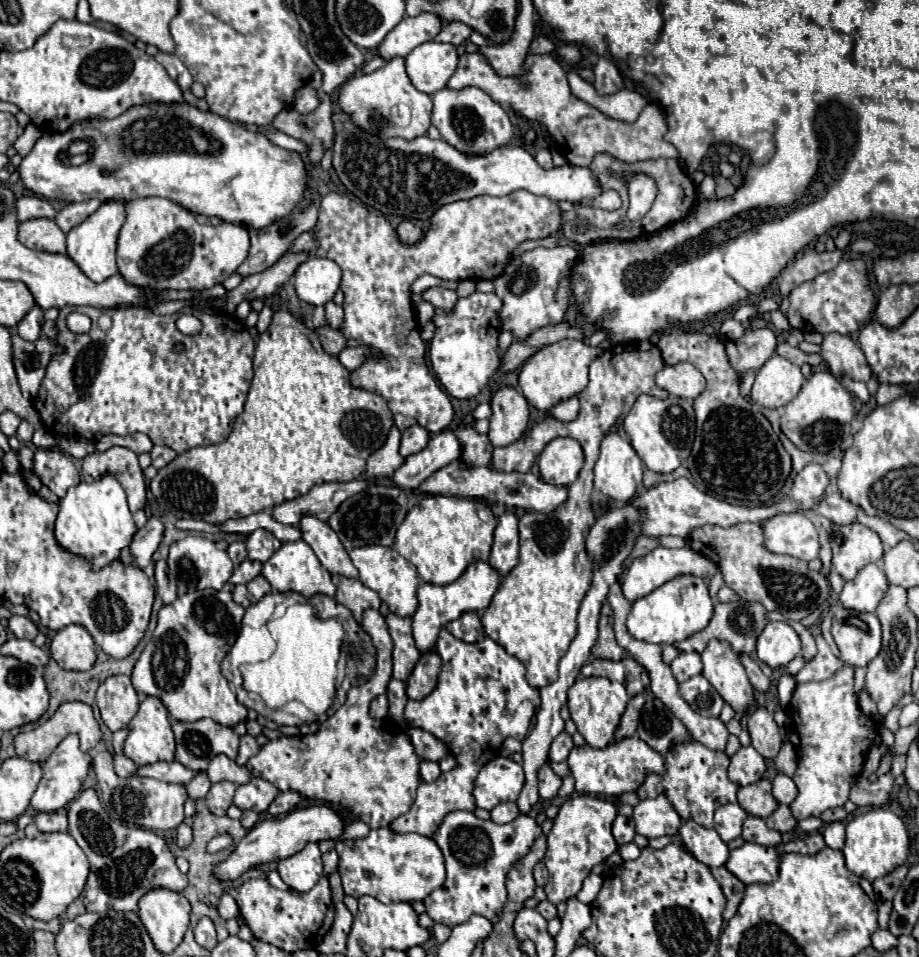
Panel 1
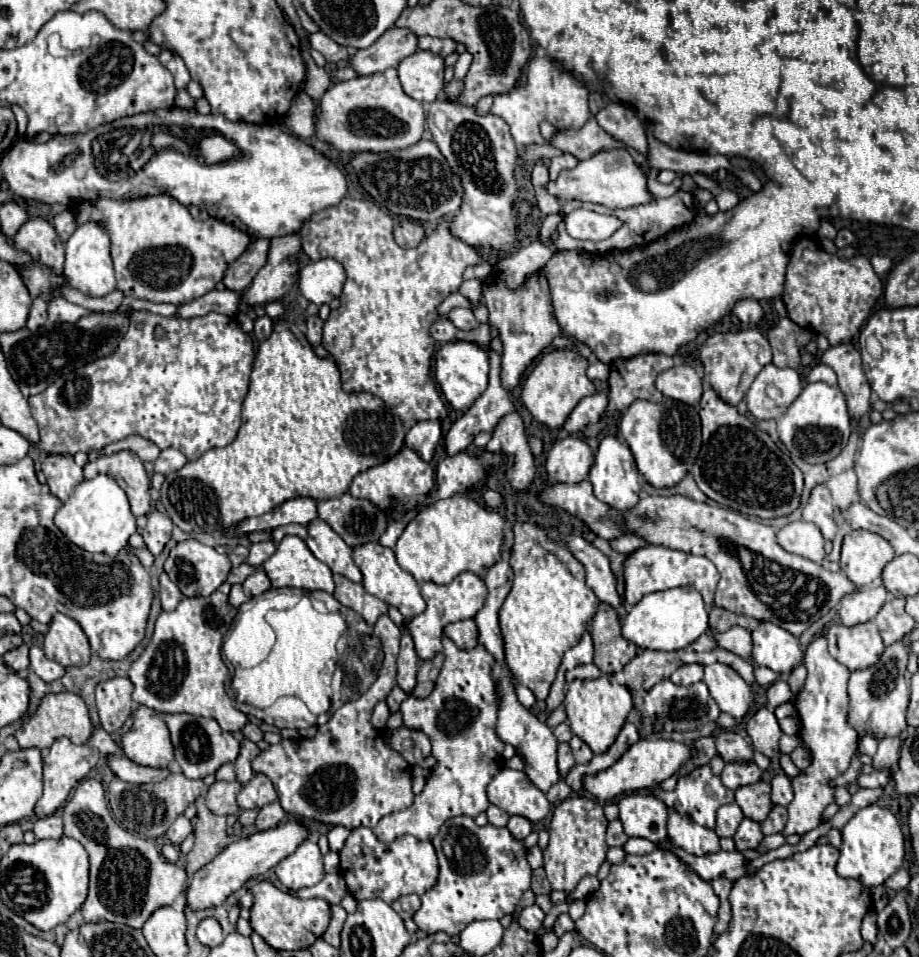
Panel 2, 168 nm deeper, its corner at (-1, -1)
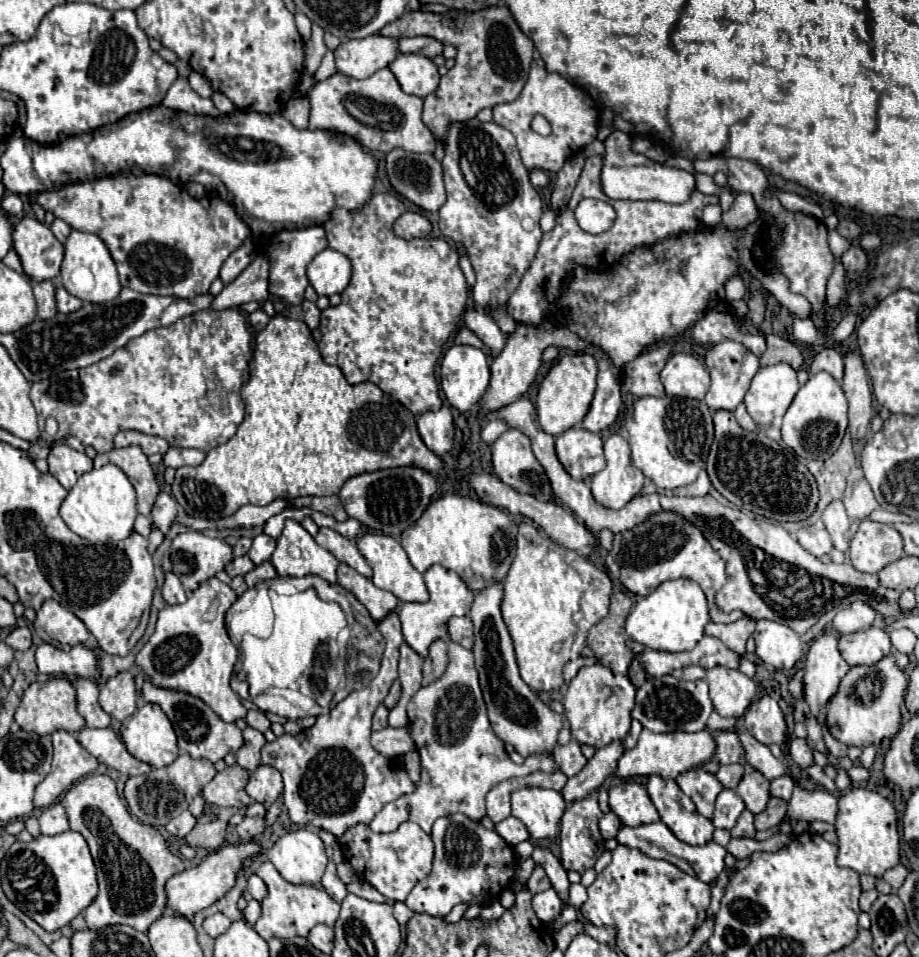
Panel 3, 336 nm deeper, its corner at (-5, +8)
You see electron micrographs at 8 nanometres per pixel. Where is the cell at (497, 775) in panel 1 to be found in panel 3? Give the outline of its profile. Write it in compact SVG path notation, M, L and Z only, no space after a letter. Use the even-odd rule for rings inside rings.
M519 789L511 797L513 815L523 821L531 839L545 841L559 837L559 821L565 811L565 801L553 789Z

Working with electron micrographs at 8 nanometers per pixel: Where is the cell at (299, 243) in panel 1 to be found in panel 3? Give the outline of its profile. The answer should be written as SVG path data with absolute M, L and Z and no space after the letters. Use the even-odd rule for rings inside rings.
M257 255L253 263L213 299L211 309L233 309L249 301L269 299L269 261L265 255Z

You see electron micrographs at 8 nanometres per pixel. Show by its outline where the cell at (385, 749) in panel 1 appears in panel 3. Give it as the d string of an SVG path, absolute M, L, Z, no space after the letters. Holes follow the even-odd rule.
M389 615L383 621L377 623L381 635L385 637L385 653L381 657L381 669L373 681L363 687L361 691L353 691L349 697L345 697L341 703L337 703L327 715L319 715L315 725L301 731L299 735L283 735L277 737L273 743L267 743L261 751L263 759L261 763L275 767L285 781L285 807L289 809L289 817L297 825L315 825L325 831L331 831L333 835L341 837L347 829L351 829L357 823L371 823L371 819L381 811L383 805L399 799L405 793L411 793L415 789L413 781L409 779L407 771L399 765L399 761L385 759L379 755L371 743L371 717L375 709L381 705L381 701L387 697L391 683L397 679L397 659L399 659L399 645L403 643L401 635L401 623L397 615Z

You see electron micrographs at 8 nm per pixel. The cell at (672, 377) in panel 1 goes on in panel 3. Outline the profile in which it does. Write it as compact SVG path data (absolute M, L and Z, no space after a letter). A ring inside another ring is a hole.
M675 353L661 371L661 383L669 397L703 399L709 389L707 367L693 355Z

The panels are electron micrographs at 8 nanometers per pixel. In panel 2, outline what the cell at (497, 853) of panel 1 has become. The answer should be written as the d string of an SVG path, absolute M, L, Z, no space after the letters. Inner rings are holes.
M455 816L447 820L439 834L433 838L433 846L439 858L439 880L437 884L421 896L421 908L415 912L415 924L427 932L447 932L449 936L457 936L465 930L467 924L475 920L487 918L503 918L505 914L513 914L521 894L531 884L531 866L527 862L527 848L523 840L513 838L507 828L495 828L491 824L477 826L469 816Z

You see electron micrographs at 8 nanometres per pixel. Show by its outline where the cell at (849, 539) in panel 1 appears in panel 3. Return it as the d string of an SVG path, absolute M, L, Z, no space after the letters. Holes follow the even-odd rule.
M865 519L851 539L849 559L853 567L863 573L879 573L885 565L901 559L903 555L903 539L891 525Z

